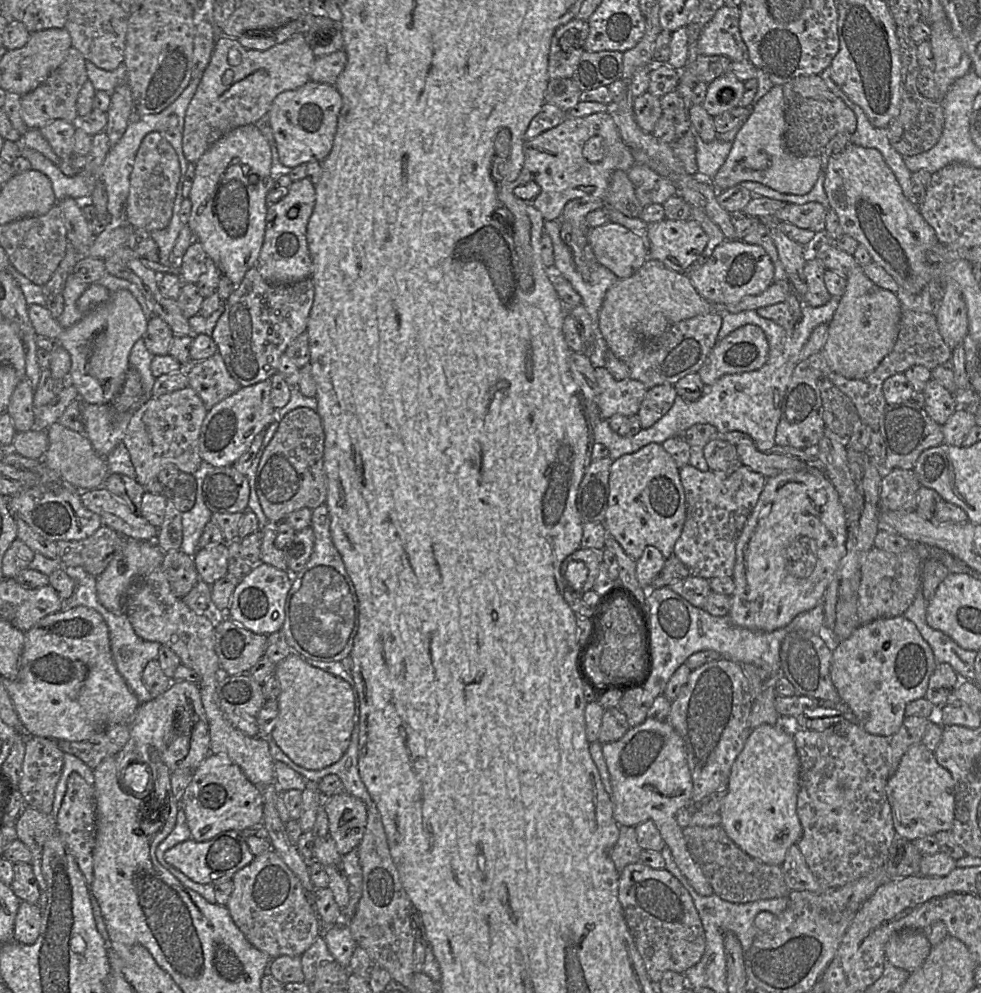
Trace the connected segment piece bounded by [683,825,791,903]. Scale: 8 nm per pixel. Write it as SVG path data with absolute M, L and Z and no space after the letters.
M721 825L714 827L687 826L683 836L692 859L710 883L715 895L731 903L788 898L782 866L763 863L741 850Z

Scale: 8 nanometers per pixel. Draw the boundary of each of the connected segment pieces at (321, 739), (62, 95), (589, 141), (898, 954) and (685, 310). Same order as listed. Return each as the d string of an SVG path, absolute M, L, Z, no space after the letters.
M295 652L276 665L274 675L280 683L279 713L270 739L305 769L320 770L338 762L350 744L354 726L355 700L350 684L310 666Z
M73 47L62 64L36 89L21 96L21 116L28 129L40 129L54 120L78 123L77 98L88 80L84 56Z
M610 112L593 113L588 116L566 116L556 127L542 132L524 144L524 165L518 178L504 184L514 189L528 182L535 182L540 187L540 193L531 200L523 200L541 212L544 220L560 220L565 205L573 199L605 199L611 175L616 170L627 172L636 161L632 149L624 142Z
M903 930L893 935L885 946L886 960L908 973L919 969L930 951L931 945L922 930Z
M648 259L630 277L617 279L607 290L599 311L599 329L609 351L618 359L629 358L645 341L661 335L669 326L702 314L739 313L786 301L792 286L789 280L772 283L759 295L746 296L732 304L718 304L704 299L689 277L667 268L658 260Z

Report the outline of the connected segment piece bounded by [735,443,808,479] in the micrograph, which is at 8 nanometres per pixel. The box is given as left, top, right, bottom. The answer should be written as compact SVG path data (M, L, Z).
M754 444L735 446L742 465L763 475L766 479L786 471L797 471L808 466L805 462L777 453L764 453Z

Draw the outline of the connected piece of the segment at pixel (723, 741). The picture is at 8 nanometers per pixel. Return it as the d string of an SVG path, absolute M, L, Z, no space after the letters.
M720 658L691 671L687 682L671 703L667 722L684 743L692 777L692 804L698 805L704 797L728 786L732 766L752 730L749 716L754 700L741 664Z

